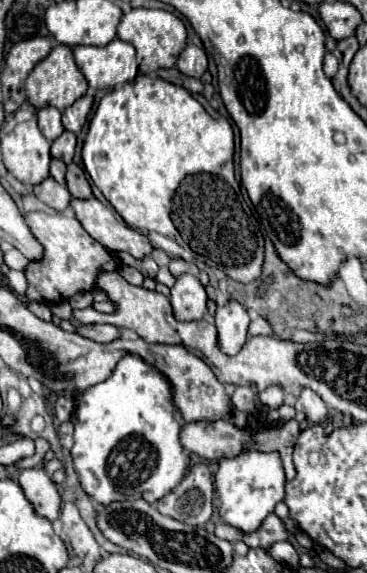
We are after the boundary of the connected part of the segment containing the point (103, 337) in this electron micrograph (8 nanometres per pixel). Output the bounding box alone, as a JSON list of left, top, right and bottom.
[76,325,120,343]

